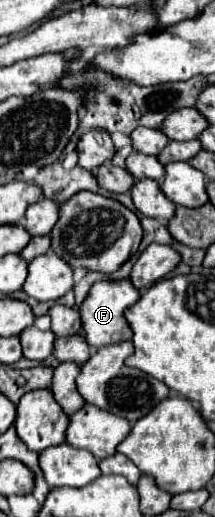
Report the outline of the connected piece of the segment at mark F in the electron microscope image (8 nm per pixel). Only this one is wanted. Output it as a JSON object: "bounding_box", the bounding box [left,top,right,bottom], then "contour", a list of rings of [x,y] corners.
{"bounding_box":[80,278,140,348],"contour":[[[130,278],[96,282],[88,292],[88,298],[80,306],[86,342],[94,348],[102,348],[102,346],[116,344],[116,342],[122,342],[122,340],[132,340],[132,328],[130,328],[128,320],[124,318],[124,310],[138,300],[140,300],[140,290],[134,288]]]}

